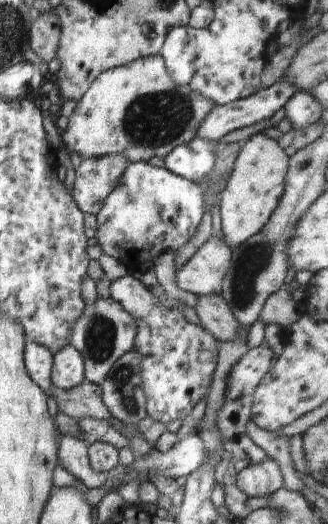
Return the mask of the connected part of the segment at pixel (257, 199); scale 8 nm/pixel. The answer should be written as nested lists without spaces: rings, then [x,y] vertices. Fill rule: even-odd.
[[[254,135],[249,141],[241,144],[241,151],[227,180],[226,188],[218,196],[223,239],[232,250],[260,232],[270,220],[284,194],[288,165],[289,156],[277,141],[266,135]]]

